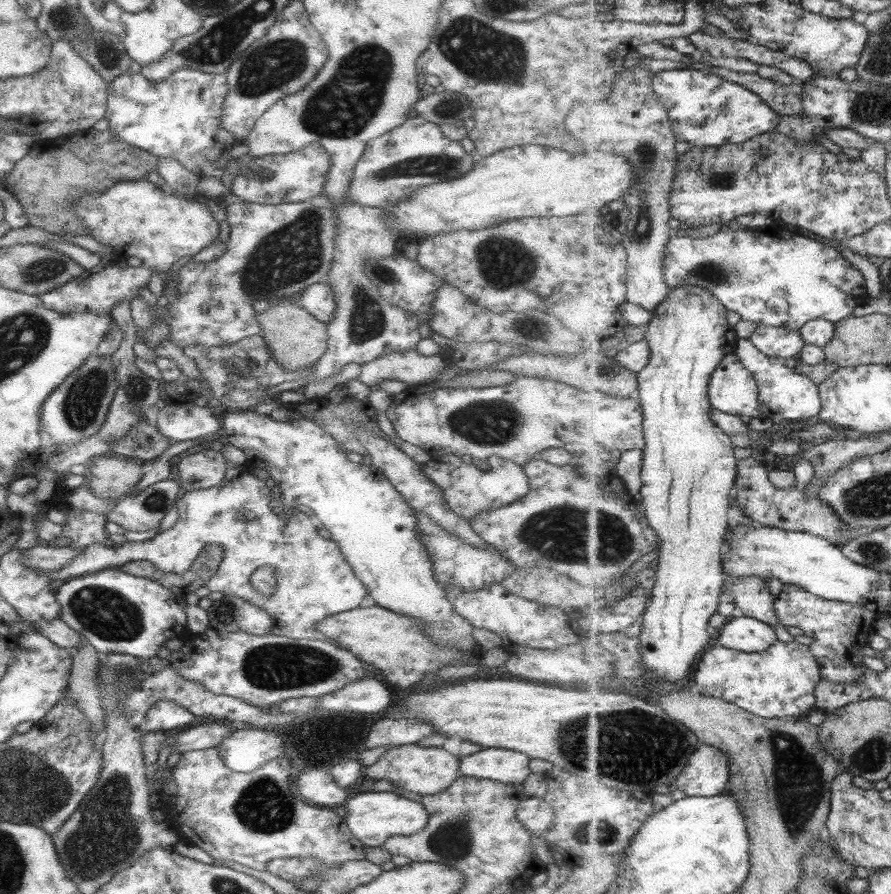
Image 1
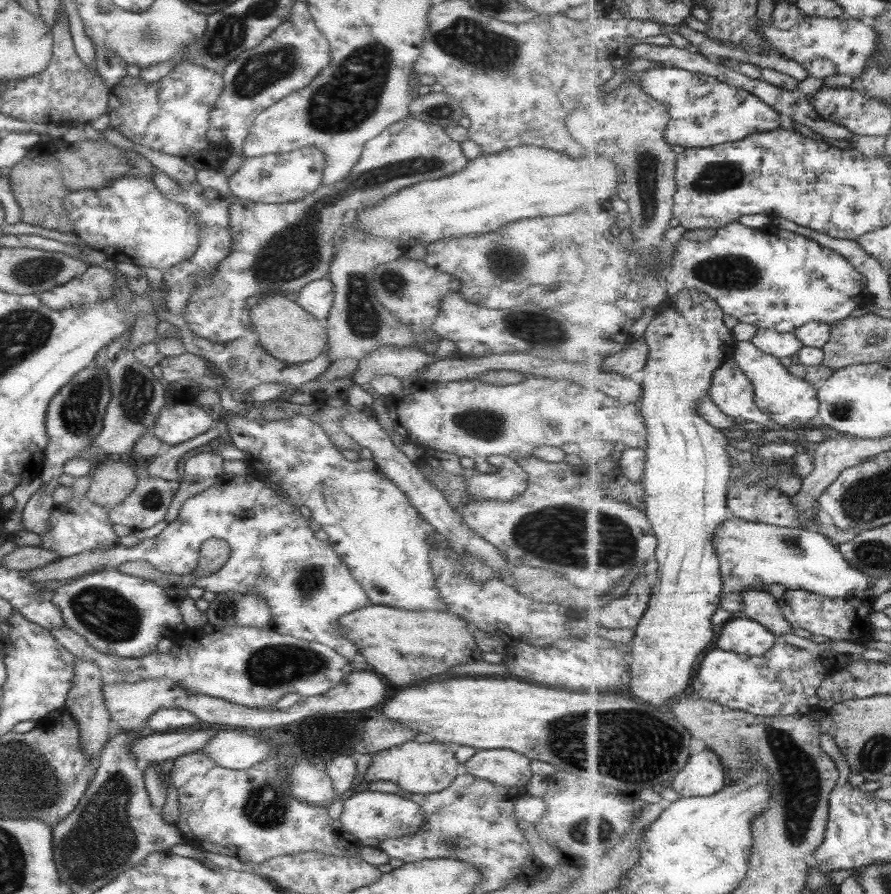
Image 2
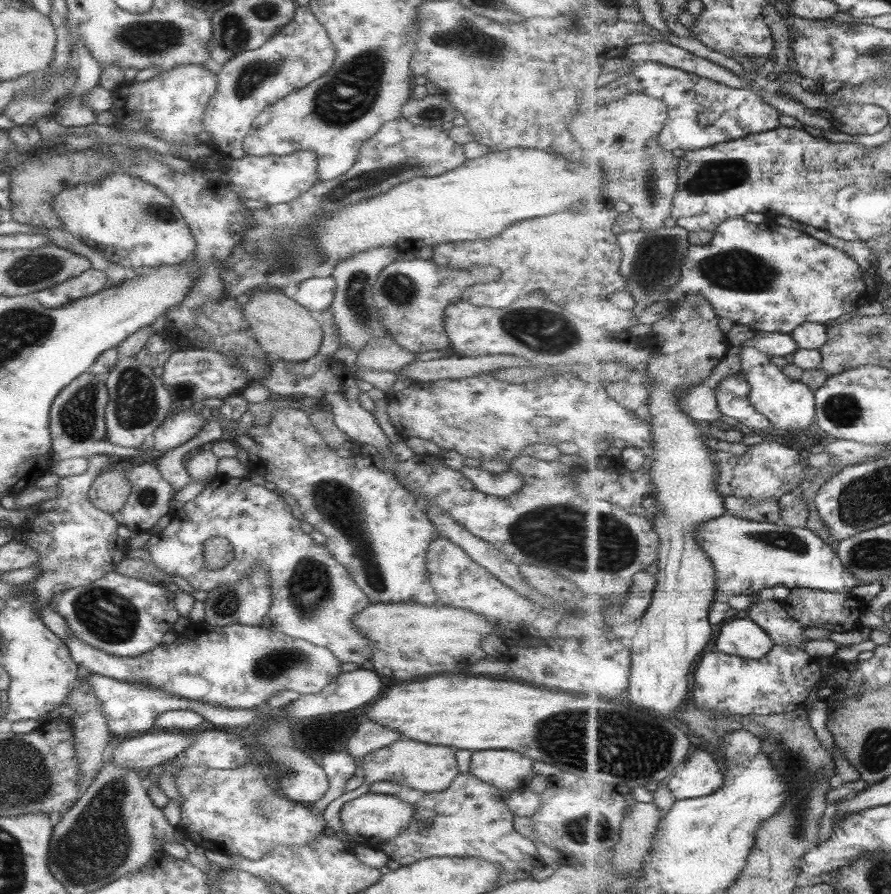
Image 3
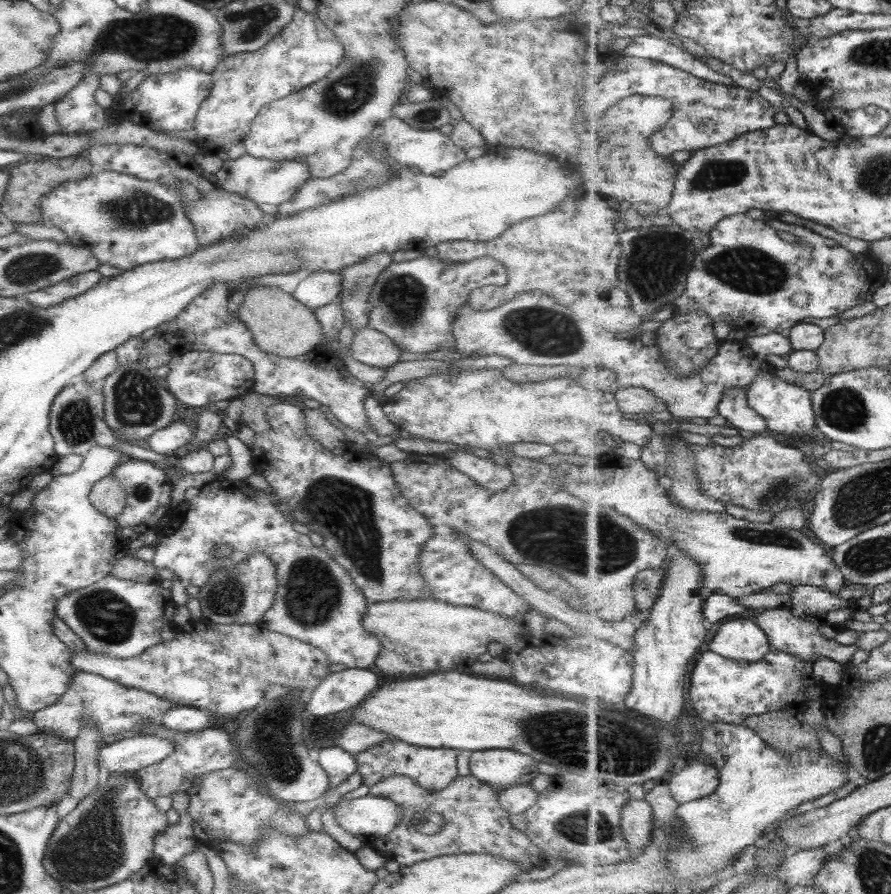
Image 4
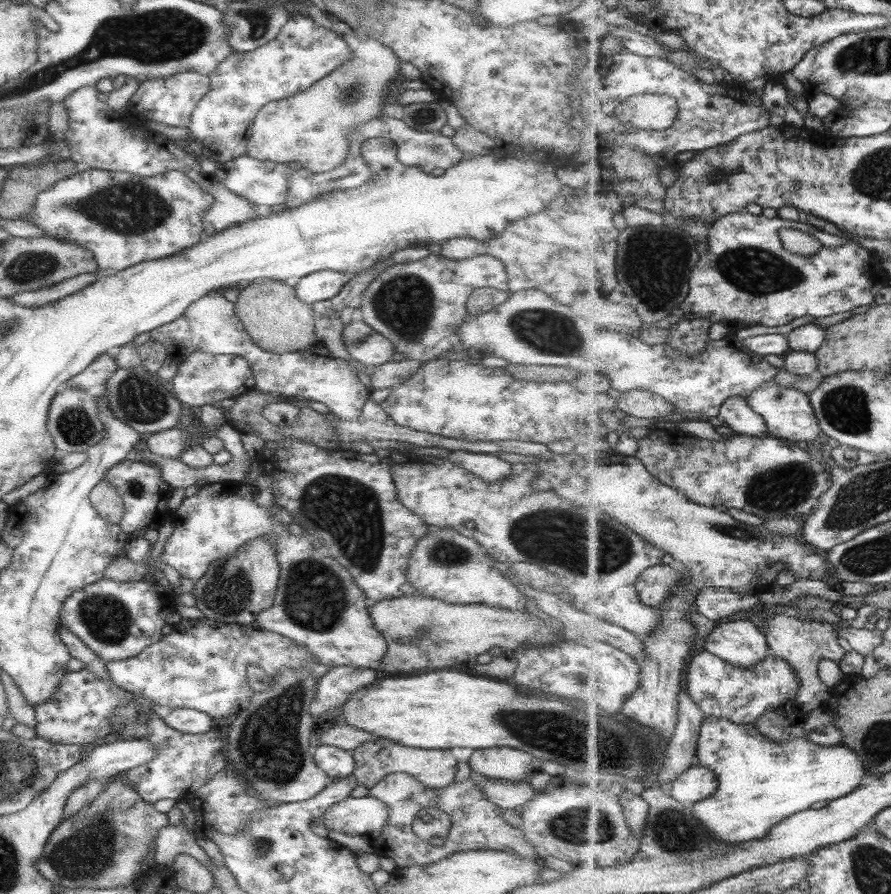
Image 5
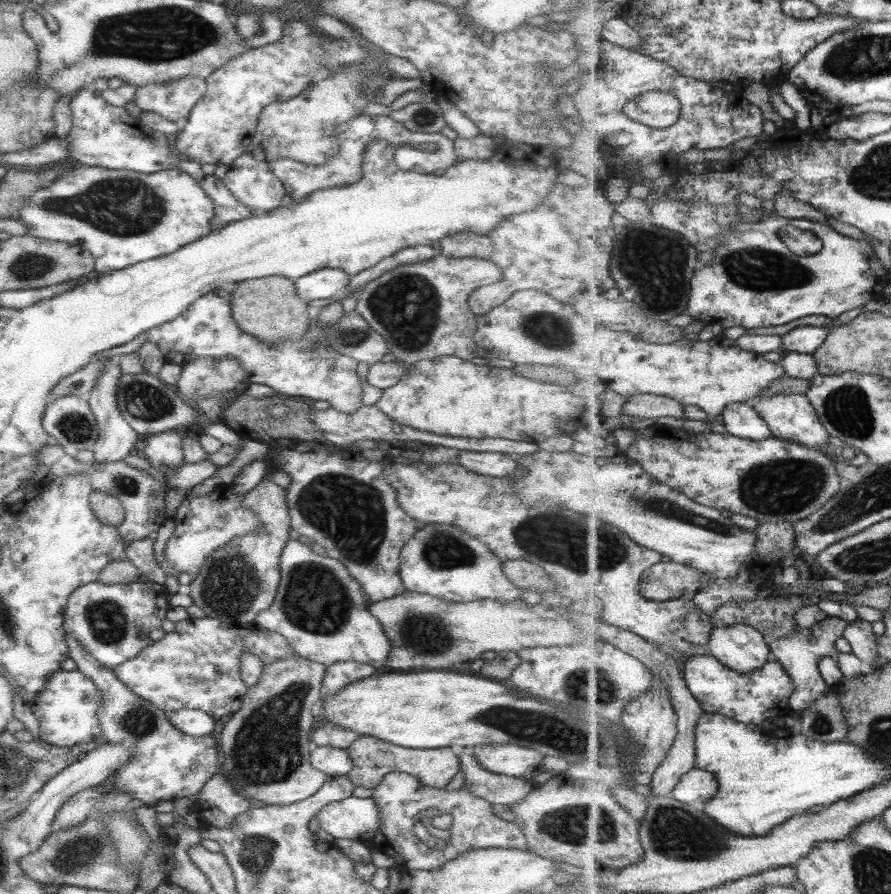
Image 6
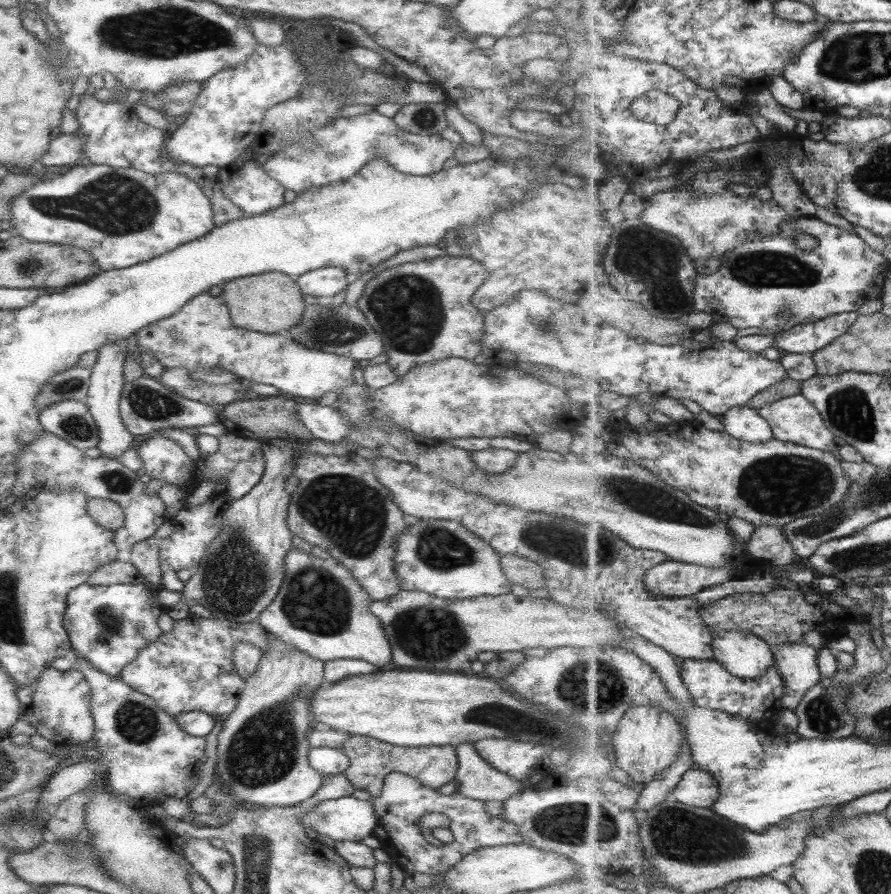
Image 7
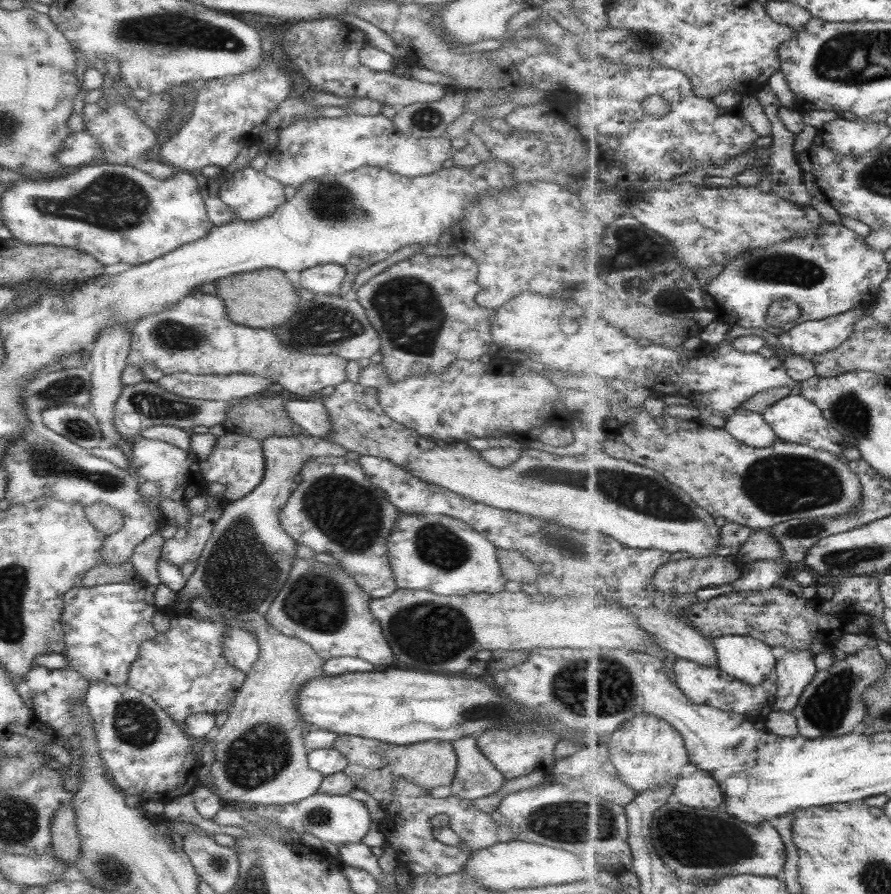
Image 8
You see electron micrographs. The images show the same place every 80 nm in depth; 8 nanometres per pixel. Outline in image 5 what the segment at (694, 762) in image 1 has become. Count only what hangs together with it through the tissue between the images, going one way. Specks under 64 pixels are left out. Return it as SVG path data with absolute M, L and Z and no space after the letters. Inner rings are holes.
M693 766L668 787L669 794L689 807L713 796L718 789L718 777L706 766Z

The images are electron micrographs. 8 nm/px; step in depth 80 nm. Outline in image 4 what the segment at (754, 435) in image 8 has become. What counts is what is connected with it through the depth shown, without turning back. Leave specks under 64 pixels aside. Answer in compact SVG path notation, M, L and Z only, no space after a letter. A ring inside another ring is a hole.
M732 386L721 399L718 411L729 424L755 435L769 433L767 421L748 403L747 388Z

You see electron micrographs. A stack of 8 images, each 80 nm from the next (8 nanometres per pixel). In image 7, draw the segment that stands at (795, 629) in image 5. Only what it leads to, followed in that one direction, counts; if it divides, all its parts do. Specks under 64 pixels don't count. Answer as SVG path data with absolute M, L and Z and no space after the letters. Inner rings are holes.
M822 638L820 649L803 643L779 645L774 653L776 668L785 681L785 692L780 698L785 709L795 710L810 688L822 679L822 672L818 664L818 654L823 647L829 645L829 639Z

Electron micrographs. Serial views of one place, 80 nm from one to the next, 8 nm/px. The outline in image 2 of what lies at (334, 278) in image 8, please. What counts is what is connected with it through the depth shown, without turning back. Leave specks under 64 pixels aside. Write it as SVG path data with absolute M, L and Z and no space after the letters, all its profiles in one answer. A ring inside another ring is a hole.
M325 276L312 280L297 291L295 304L317 320L326 318L332 304L332 284Z

